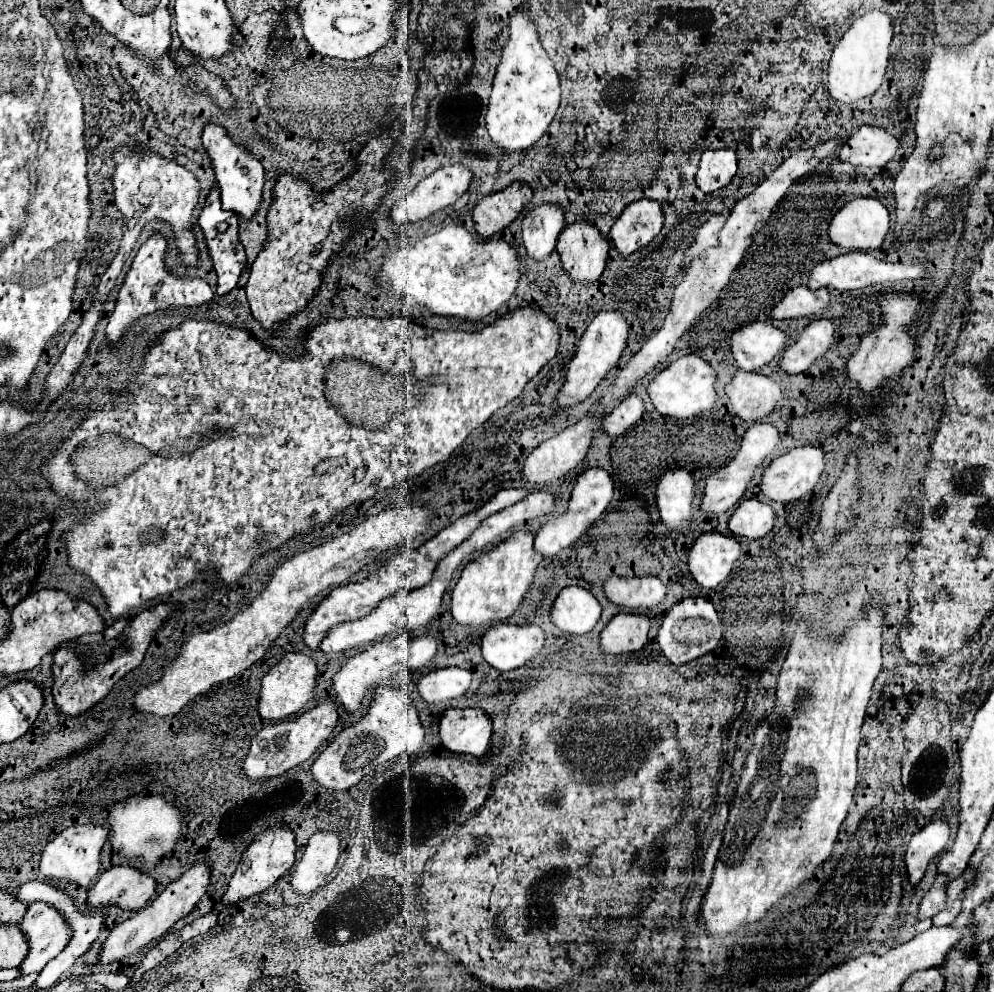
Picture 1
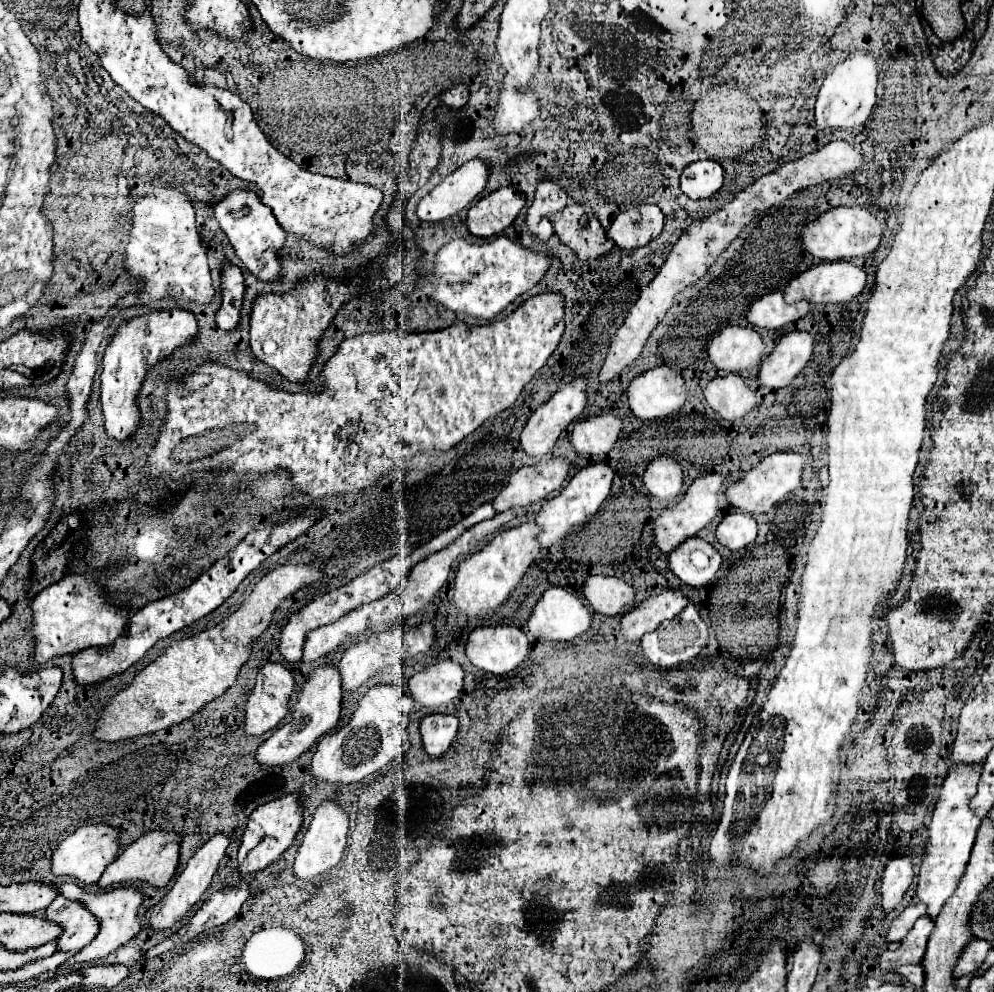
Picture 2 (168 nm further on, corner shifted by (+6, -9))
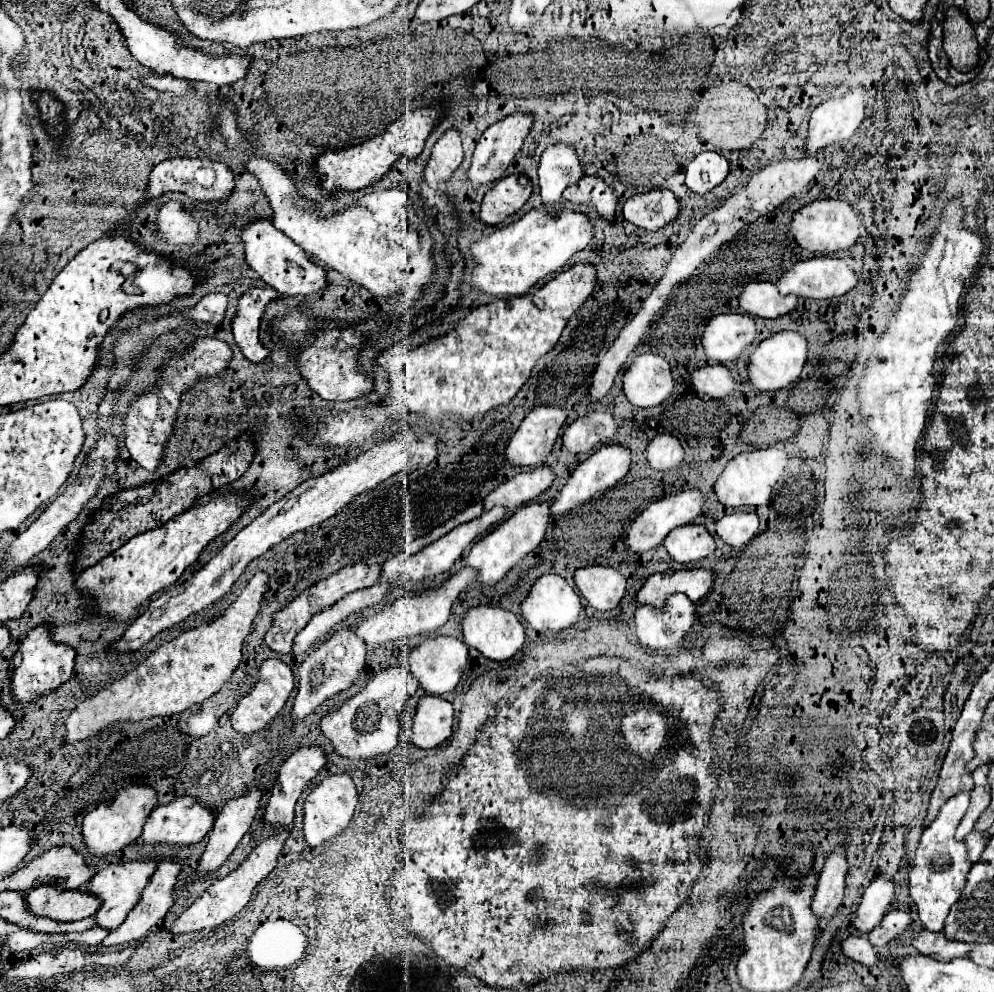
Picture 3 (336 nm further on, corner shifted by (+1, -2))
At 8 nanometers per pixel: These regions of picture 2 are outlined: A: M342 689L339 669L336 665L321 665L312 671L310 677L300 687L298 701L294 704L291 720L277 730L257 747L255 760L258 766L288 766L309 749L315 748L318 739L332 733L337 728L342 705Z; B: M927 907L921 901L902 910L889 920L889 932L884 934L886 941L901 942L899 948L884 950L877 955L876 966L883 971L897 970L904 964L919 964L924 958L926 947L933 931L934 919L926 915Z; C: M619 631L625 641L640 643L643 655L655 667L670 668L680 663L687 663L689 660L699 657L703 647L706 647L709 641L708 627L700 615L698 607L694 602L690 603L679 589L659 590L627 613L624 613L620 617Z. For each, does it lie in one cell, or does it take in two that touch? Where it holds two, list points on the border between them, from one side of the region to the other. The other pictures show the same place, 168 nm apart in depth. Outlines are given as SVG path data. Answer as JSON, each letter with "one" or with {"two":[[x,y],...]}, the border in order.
{"A":"one","B":{"two":[[926,915],[919,917],[914,922],[901,942]]},"C":{"two":[[690,603],[679,613],[666,618],[654,630],[647,632],[640,642]]}}

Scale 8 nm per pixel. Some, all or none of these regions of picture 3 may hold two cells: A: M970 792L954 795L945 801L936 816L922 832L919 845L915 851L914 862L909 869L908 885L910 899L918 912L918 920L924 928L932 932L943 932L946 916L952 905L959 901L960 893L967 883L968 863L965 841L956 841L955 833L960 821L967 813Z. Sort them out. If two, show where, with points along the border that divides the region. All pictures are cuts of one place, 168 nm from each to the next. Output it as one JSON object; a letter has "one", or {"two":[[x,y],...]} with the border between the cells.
{"A":"one"}

